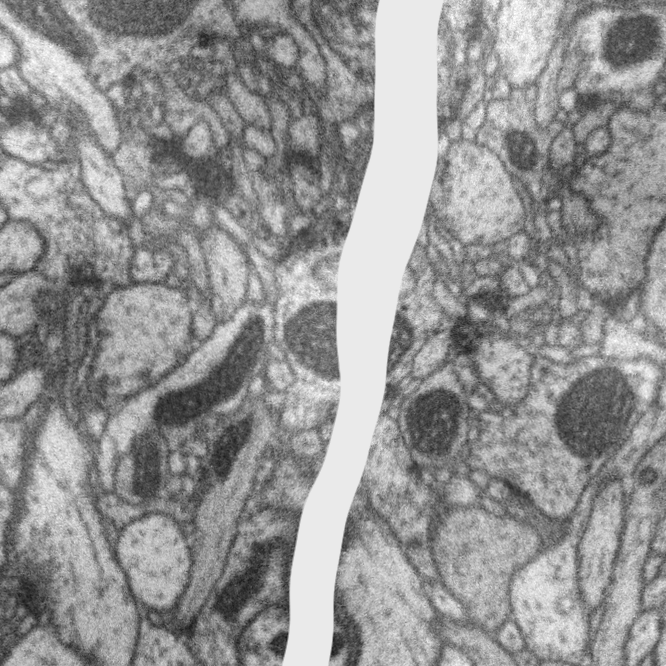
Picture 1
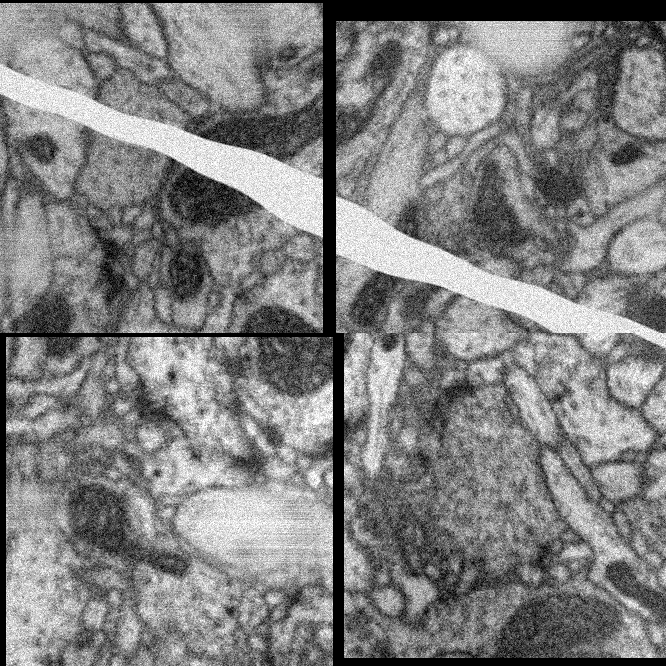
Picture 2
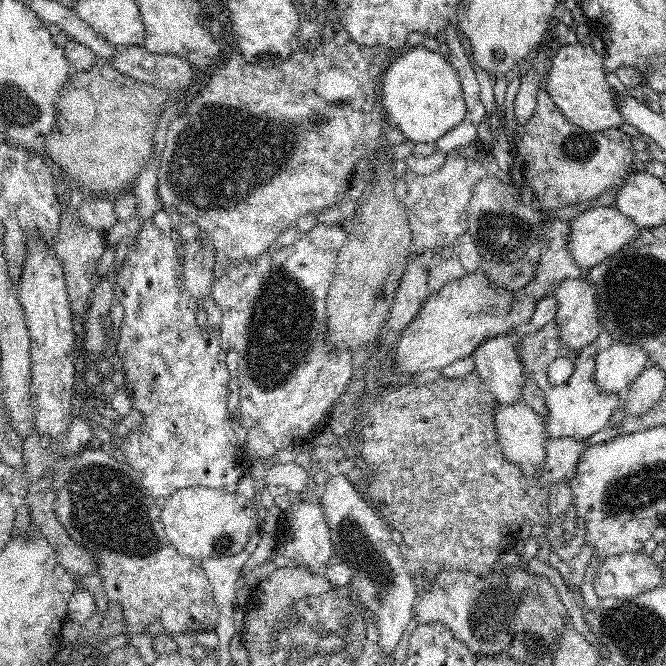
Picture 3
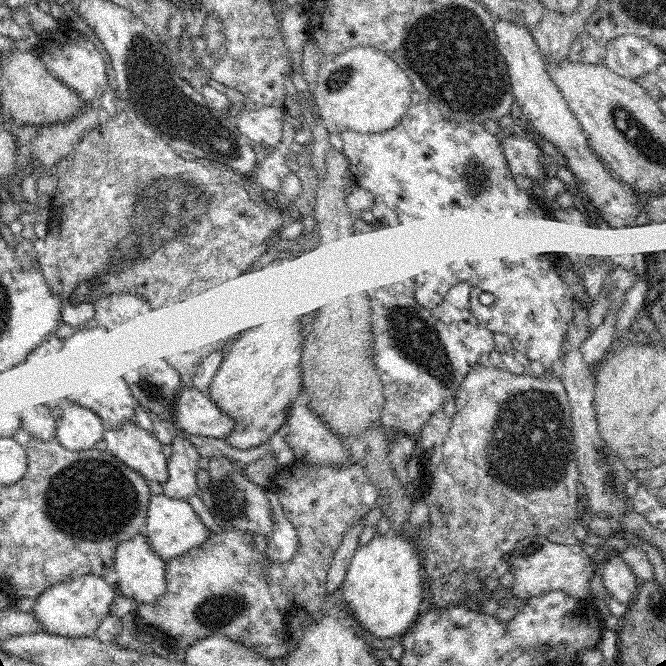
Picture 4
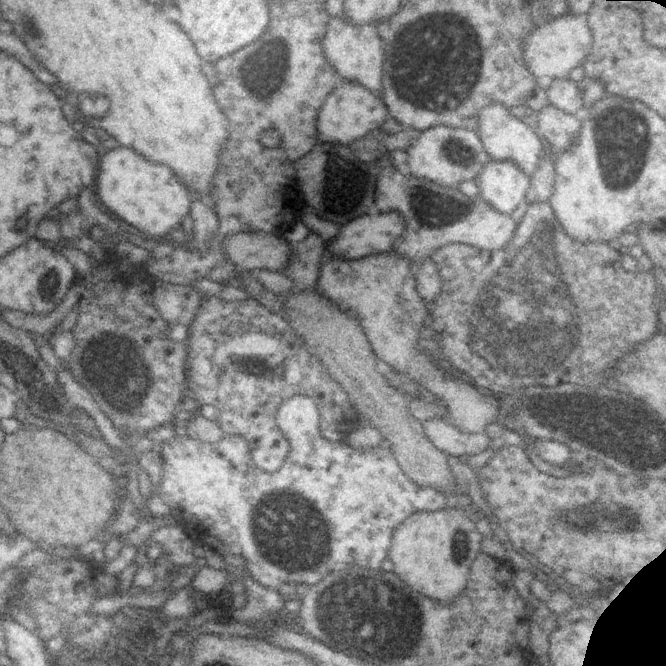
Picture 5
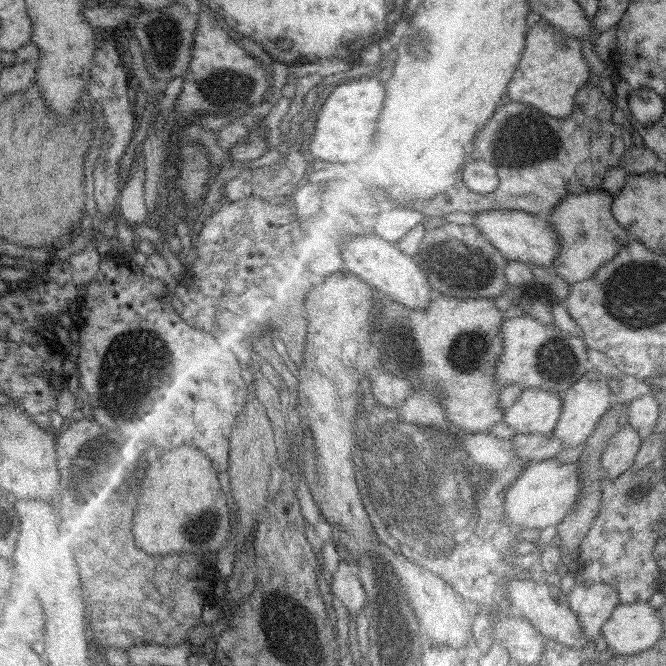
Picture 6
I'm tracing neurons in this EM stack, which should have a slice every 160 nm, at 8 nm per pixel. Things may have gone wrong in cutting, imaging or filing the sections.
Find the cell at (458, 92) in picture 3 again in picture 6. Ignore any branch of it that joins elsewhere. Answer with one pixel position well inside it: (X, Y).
(344, 127)

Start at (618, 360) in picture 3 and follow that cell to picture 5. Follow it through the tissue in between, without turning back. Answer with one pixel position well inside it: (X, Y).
(504, 136)

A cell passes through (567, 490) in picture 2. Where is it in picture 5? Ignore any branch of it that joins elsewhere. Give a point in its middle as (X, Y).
(436, 215)

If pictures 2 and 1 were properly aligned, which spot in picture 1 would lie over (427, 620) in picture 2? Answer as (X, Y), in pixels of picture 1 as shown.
(276, 30)

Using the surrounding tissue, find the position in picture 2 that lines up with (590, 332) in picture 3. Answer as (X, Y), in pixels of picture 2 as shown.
(587, 355)

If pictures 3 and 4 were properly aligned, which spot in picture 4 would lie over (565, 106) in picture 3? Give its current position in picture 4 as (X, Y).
(223, 660)

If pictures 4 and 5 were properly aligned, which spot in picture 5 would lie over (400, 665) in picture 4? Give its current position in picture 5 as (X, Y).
(92, 122)

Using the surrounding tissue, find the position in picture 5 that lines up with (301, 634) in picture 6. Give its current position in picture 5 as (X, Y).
(568, 517)

